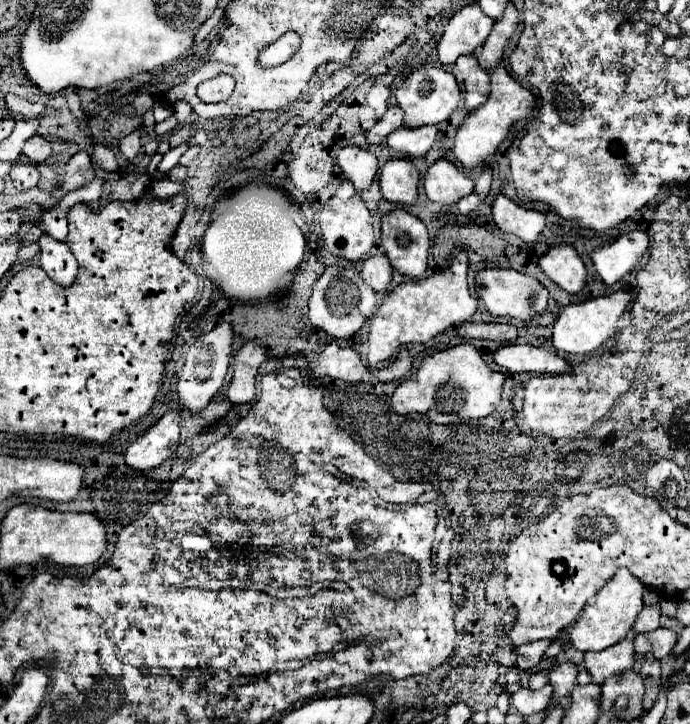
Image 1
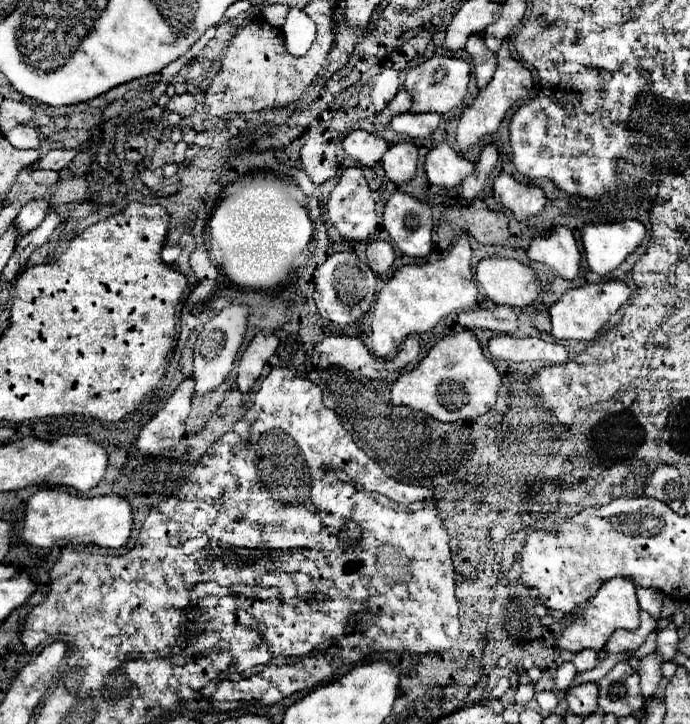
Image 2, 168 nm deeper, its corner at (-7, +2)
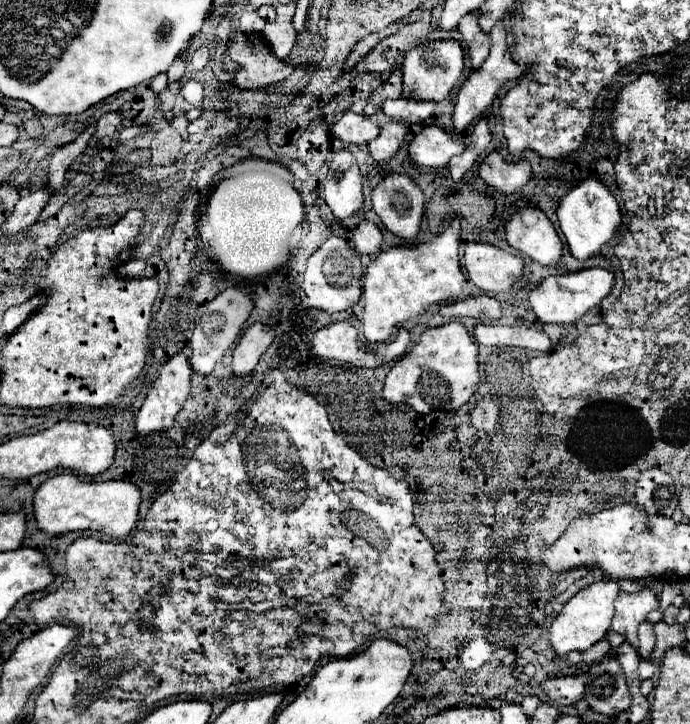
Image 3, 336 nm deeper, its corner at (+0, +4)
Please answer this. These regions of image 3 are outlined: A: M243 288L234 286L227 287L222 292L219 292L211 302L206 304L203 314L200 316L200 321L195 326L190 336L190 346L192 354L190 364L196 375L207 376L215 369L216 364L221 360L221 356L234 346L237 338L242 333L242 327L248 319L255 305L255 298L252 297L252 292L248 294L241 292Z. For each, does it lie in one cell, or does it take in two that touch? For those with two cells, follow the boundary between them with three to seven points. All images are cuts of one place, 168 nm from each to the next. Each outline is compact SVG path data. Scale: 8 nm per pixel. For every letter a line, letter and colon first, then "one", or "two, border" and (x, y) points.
A: one

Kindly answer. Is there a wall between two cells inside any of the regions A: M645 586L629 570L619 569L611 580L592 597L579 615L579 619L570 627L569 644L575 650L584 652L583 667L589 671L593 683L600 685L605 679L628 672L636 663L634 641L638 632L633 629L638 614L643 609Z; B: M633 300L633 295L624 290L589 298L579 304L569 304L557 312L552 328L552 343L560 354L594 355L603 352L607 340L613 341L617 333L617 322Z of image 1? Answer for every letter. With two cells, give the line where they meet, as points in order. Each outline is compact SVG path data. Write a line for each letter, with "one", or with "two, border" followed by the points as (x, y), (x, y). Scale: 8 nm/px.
A: two, border (632, 629), (619, 641), (598, 651), (590, 650), (585, 653)
B: one

